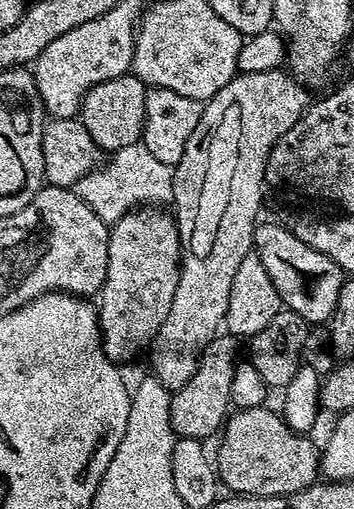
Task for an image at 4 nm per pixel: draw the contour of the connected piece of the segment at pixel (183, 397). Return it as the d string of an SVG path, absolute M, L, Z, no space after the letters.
M226 332L216 334L215 339L203 349L197 364L197 372L193 372L192 378L181 389L172 393L169 404L169 424L176 436L207 440L210 434L220 433L232 409L233 372L235 363L241 358L239 345L241 345L240 339L234 334Z

